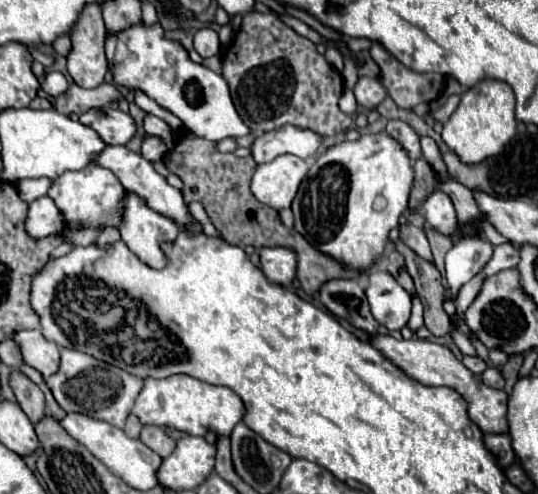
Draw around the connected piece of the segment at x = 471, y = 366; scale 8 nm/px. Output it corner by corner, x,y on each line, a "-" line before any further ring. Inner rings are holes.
464,356
464,358
462,358
462,364
464,364
468,370
472,370
474,374
482,374
482,372
488,368
482,358
472,358
472,356

